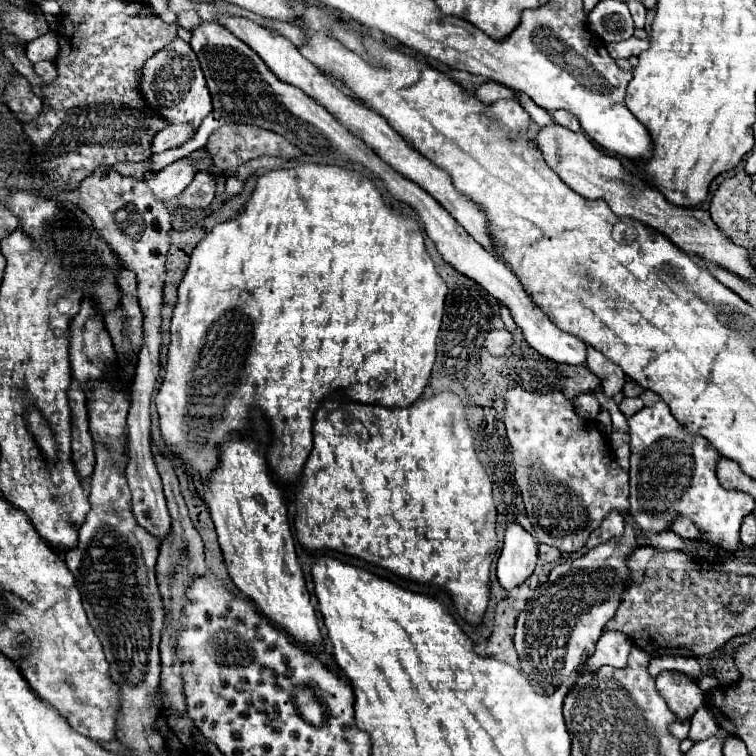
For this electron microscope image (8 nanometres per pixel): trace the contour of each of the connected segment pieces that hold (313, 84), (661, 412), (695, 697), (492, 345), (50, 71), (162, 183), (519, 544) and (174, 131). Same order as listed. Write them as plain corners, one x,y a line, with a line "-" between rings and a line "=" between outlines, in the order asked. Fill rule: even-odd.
223,14
219,16
219,22
223,26
227,26
229,32
233,32
239,40
243,40
251,50
255,50
259,54
259,58
269,66
269,70
283,82
301,88
309,98
313,98
317,104
321,104
325,110
329,110
329,114
333,114
333,118
337,122
341,122
351,134
359,136
385,164
389,164
395,172
403,174
407,180
415,182
417,186
421,186
425,192
429,192
481,246
485,246
489,252
493,252
493,246
489,242
487,236
487,226
485,226
485,216
479,212
479,208
475,206
475,202
471,202
467,196
463,196
461,192
453,190
453,184
449,180
449,174
441,168
437,168
433,162
429,162
427,158
423,158
417,150
413,150
379,114
375,114
373,110
365,108
363,104
359,104
357,100
353,100
351,96
343,94
339,88
335,88
335,84
319,70
315,68
309,60
305,60
297,46
293,46
287,38
247,20
247,18
235,18
231,14
=
659,400
653,406
645,406
627,418
631,434
631,470
629,470
629,516
637,524
641,536
657,536
679,518
689,518
699,528
699,538
703,542
715,542
727,550
739,550
739,526
741,520
753,512
753,498
743,492
731,492
721,488
715,476
717,460
721,458
717,450
699,434
689,434
671,414
669,406
=
665,670
655,676
655,686
667,706
677,714
677,718
693,716
697,708
705,704
705,692
685,674
=
491,330
485,336
485,346
487,346
487,350
491,354
501,356
501,354
505,354
513,346
513,336
511,336
509,330
=
37,62
37,64
33,64
33,68
35,68
35,74
47,84
55,78
55,64
53,62
=
177,160
173,164
169,164
165,170
157,172
155,176
145,178
145,184
149,186
149,190
153,192
153,196
161,202
167,202
175,196
179,196
187,184
193,180
195,176
195,166
189,160
=
509,524
505,528
505,540
501,556
497,562
497,578
505,590
521,586
535,568
537,562
537,542
533,536
521,528
521,524
=
181,122
181,124
171,124
169,128
161,130
151,144
153,154
161,154
167,150
173,150
177,146
183,146
187,140
191,140
195,134
193,126
189,126
189,122

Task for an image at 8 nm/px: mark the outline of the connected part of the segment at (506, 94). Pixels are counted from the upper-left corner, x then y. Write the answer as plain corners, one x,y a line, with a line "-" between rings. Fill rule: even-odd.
485,82
483,86
479,86
479,90
477,90
475,94
477,94
477,98
481,98
481,102
485,102
485,104
491,104
491,102
495,102
495,100
499,100
499,98
517,98
517,94
515,94
513,90
501,86
501,84
497,84
497,82

